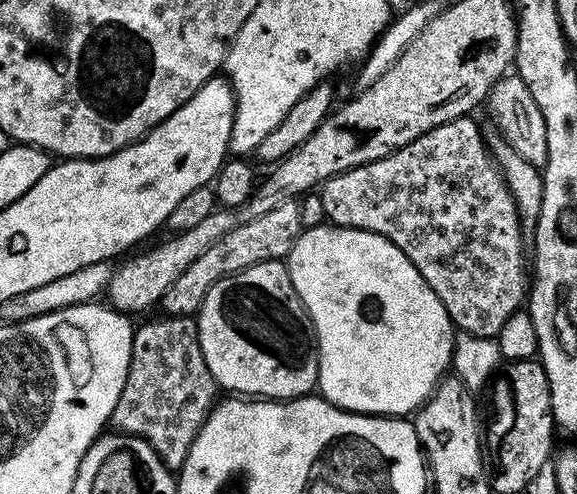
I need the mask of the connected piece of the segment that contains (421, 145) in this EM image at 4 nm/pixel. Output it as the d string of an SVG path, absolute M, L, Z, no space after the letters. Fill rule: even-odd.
M467 116L443 123L383 159L375 159L371 163L348 169L339 175L330 177L320 186L319 192L323 199L323 211L332 224L342 225L348 229L362 229L378 233L391 243L395 243L395 247L399 247L399 251L403 251L403 255L407 255L407 259L411 259L411 263L415 263L419 275L423 275L423 279L427 279L431 291L435 291L435 295L439 295L447 315L460 332L471 333L476 337L496 338L503 323L507 323L507 319L511 319L511 315L515 315L527 301L527 241L521 238L523 222L521 216L517 214L515 199L509 188L505 186L505 179L501 176L500 169L497 168L486 138L484 136L481 138L481 129L473 120L472 116Z

